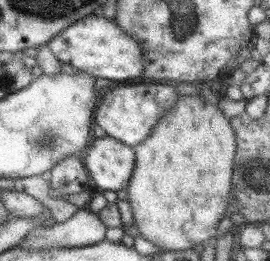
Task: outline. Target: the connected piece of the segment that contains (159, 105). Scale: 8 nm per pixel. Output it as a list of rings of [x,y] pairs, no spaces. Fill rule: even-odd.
[[[141,83],[139,85],[121,85],[107,92],[99,106],[94,110],[93,123],[96,123],[105,131],[106,135],[135,148],[143,141],[151,130],[163,119],[166,111],[169,111],[180,98],[175,88],[165,84]]]

